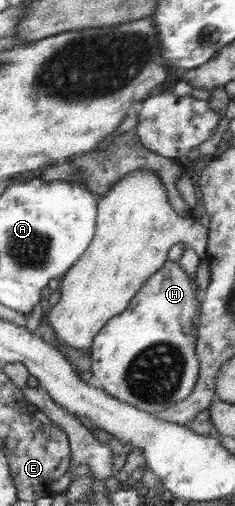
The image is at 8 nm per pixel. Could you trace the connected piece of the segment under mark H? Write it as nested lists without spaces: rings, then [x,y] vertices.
[[[166,261],[165,265],[161,266],[161,269],[153,273],[148,280],[141,286],[133,299],[129,301],[129,307],[124,312],[114,316],[110,321],[101,329],[101,332],[93,338],[93,345],[90,347],[90,367],[89,371],[92,372],[93,382],[100,388],[105,390],[108,394],[117,398],[118,401],[126,402],[128,405],[136,406],[140,410],[145,410],[148,413],[161,412],[162,410],[170,407],[185,399],[190,395],[193,388],[196,387],[197,375],[199,372],[199,361],[195,353],[197,320],[200,317],[201,293],[197,294],[196,283],[194,278],[190,278],[190,275],[181,269],[177,263],[172,261]]]

